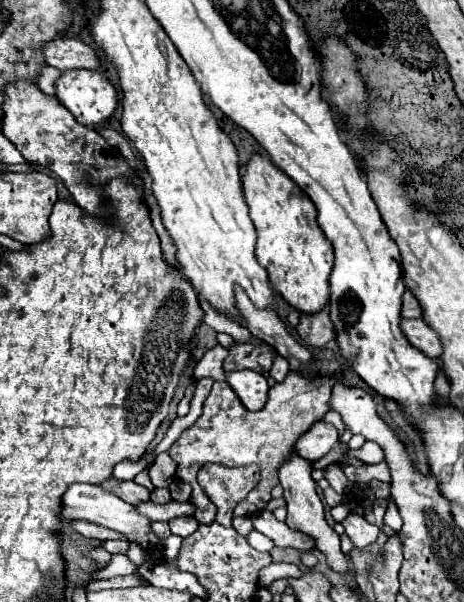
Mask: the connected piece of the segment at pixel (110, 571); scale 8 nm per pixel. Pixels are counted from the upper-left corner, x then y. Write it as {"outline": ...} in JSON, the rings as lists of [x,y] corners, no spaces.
{"outline":[[[113,554],[108,566],[93,573],[95,580],[108,579],[115,576],[131,575],[136,573],[136,565],[126,555]]]}

